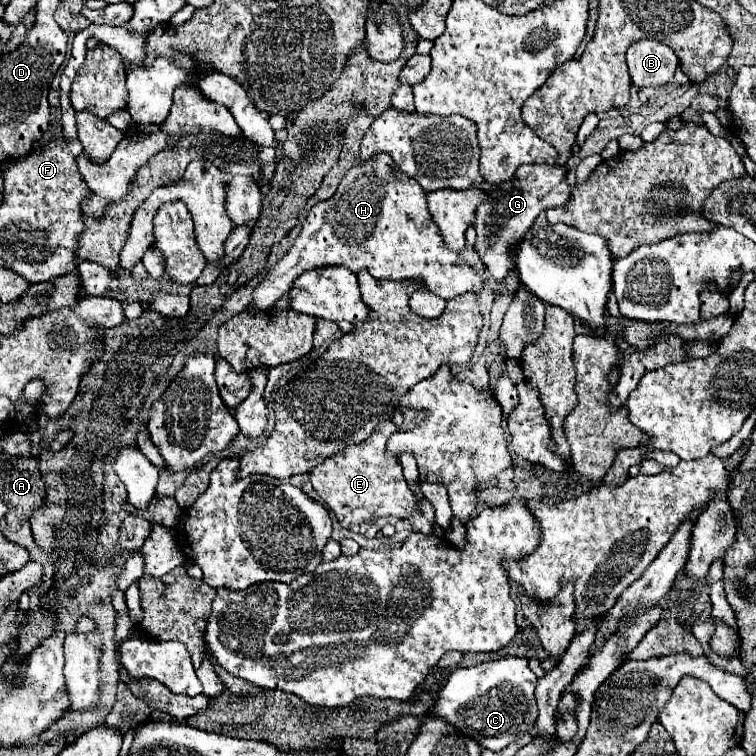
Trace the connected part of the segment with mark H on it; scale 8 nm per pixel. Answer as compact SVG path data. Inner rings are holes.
M378 153L378 157L370 157L370 161L352 167L340 181L336 193L308 211L300 235L288 253L256 285L252 301L244 311L270 309L290 291L300 273L328 265L346 265L354 273L368 269L376 279L420 279L428 291L442 299L454 299L466 291L482 291L480 275L458 253L446 249L438 225L434 225L430 217L426 191L418 181L404 175L386 153Z

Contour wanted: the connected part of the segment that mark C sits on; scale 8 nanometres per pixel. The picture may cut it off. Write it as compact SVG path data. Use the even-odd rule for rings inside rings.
M502 657L468 669L456 669L442 687L440 697L430 711L444 717L464 735L476 739L484 749L500 751L512 743L518 733L530 731L538 717L534 685L538 677L528 667L526 657Z

